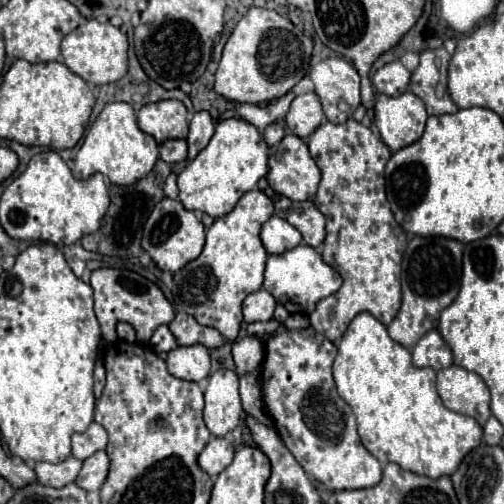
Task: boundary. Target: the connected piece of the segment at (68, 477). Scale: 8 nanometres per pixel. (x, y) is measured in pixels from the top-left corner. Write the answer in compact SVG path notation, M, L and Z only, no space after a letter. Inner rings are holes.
M69 457L61 463L35 463L35 473L37 473L37 481L41 485L49 485L49 487L65 487L67 483L73 483L79 475L83 467L83 461Z

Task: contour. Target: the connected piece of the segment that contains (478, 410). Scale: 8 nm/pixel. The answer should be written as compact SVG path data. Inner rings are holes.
M451 365L441 369L437 373L437 393L445 407L469 415L481 425L485 425L485 421L491 417L487 385L479 375L463 367Z

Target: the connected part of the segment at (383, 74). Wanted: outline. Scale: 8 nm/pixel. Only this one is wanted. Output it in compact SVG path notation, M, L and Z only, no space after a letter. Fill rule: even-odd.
M401 61L387 63L385 67L381 67L373 75L373 87L379 93L391 95L391 97L397 97L397 95L405 93L407 87L409 87L409 81L411 81L411 73L407 71L407 67Z

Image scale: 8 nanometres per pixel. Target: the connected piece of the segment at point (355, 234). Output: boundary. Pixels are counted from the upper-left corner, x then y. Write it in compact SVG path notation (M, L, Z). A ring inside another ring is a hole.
M351 117L341 125L325 121L311 135L309 151L321 171L315 205L327 219L327 237L321 257L343 277L341 289L321 299L317 309L309 315L309 321L317 333L335 343L359 313L371 313L383 325L395 319L401 309L399 275L407 235L395 223L385 197L383 169L391 151L373 129Z

